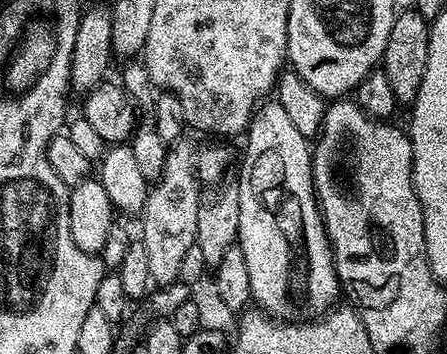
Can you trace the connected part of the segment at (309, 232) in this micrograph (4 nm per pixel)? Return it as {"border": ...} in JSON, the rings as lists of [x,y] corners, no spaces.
{"border":[[[275,100],[266,101],[254,110],[243,141],[245,152],[239,170],[239,182],[235,184],[239,196],[237,245],[247,262],[251,299],[278,322],[312,322],[320,319],[338,305],[337,297],[342,297],[343,291],[314,192],[310,143]]]}

